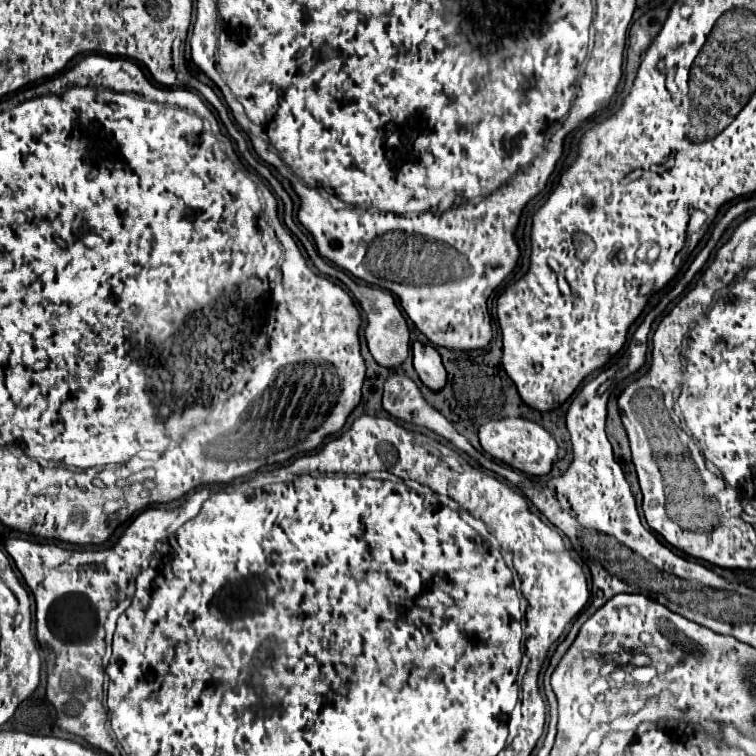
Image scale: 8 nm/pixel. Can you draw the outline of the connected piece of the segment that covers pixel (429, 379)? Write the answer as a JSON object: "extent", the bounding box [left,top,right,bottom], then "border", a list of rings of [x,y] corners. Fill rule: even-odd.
{"extent":[411,341,447,389],"border":[[[413,341],[411,351],[413,351],[413,367],[419,373],[421,381],[431,389],[441,389],[445,385],[447,373],[437,349],[433,345],[423,345],[421,341]]]}

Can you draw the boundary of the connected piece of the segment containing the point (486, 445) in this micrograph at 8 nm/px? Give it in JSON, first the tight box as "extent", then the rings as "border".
{"extent":[479,417,559,477],"border":[[[505,417],[505,419],[497,419],[481,425],[479,441],[485,453],[489,453],[491,457],[511,465],[517,471],[523,471],[527,475],[537,475],[537,477],[547,475],[551,471],[559,451],[555,437],[549,431],[545,431],[539,423],[529,421],[525,417]]]}

